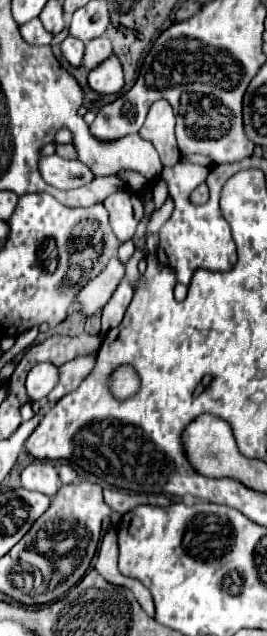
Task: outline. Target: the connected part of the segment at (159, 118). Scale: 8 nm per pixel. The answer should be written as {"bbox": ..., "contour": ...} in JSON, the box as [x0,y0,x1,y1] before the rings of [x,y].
{"bbox":[139,100,181,166],"contour":[[[157,100],[151,106],[139,136],[147,138],[157,148],[163,166],[173,166],[181,158],[175,142],[175,114],[169,102]]]}

